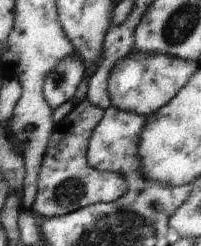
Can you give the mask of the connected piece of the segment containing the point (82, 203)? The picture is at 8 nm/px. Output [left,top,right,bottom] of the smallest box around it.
[31,98,128,218]

